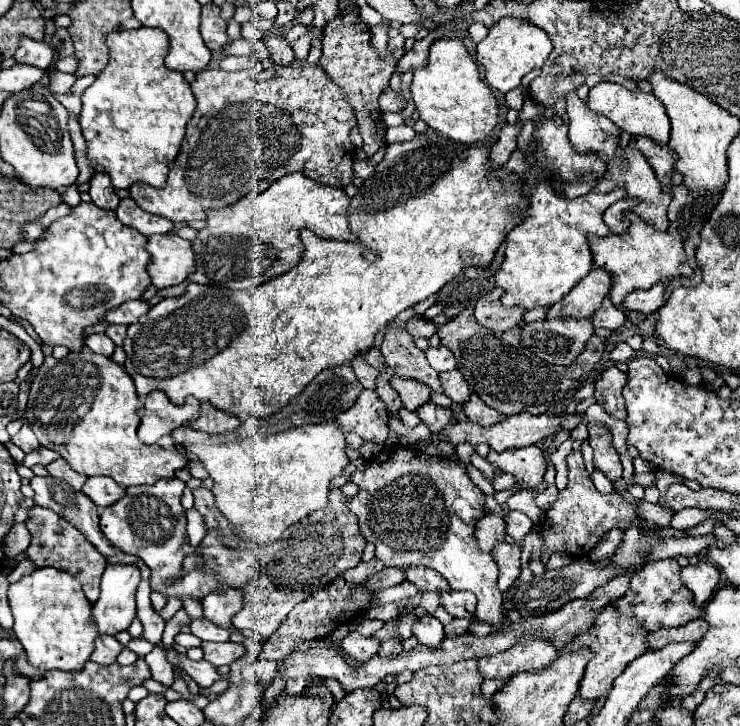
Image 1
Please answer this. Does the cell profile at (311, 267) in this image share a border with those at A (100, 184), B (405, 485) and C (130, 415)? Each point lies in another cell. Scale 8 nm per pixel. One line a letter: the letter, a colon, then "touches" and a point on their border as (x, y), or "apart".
A: apart
B: apart
C: touches (133, 381)

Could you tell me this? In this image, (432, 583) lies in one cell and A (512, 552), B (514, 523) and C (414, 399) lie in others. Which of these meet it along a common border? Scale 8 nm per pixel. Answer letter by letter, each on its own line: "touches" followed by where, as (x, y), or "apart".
A: apart
B: apart
C: apart

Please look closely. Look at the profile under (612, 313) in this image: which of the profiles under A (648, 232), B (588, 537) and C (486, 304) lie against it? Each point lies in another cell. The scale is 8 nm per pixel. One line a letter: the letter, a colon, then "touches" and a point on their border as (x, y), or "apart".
A: touches (613, 303)
B: apart
C: apart

